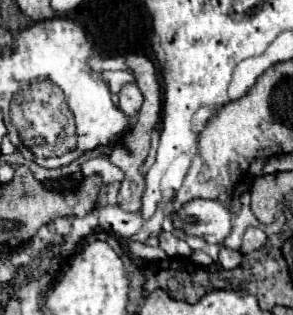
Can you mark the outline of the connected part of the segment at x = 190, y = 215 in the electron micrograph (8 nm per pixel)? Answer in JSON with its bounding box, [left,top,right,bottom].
[172,198,232,244]

